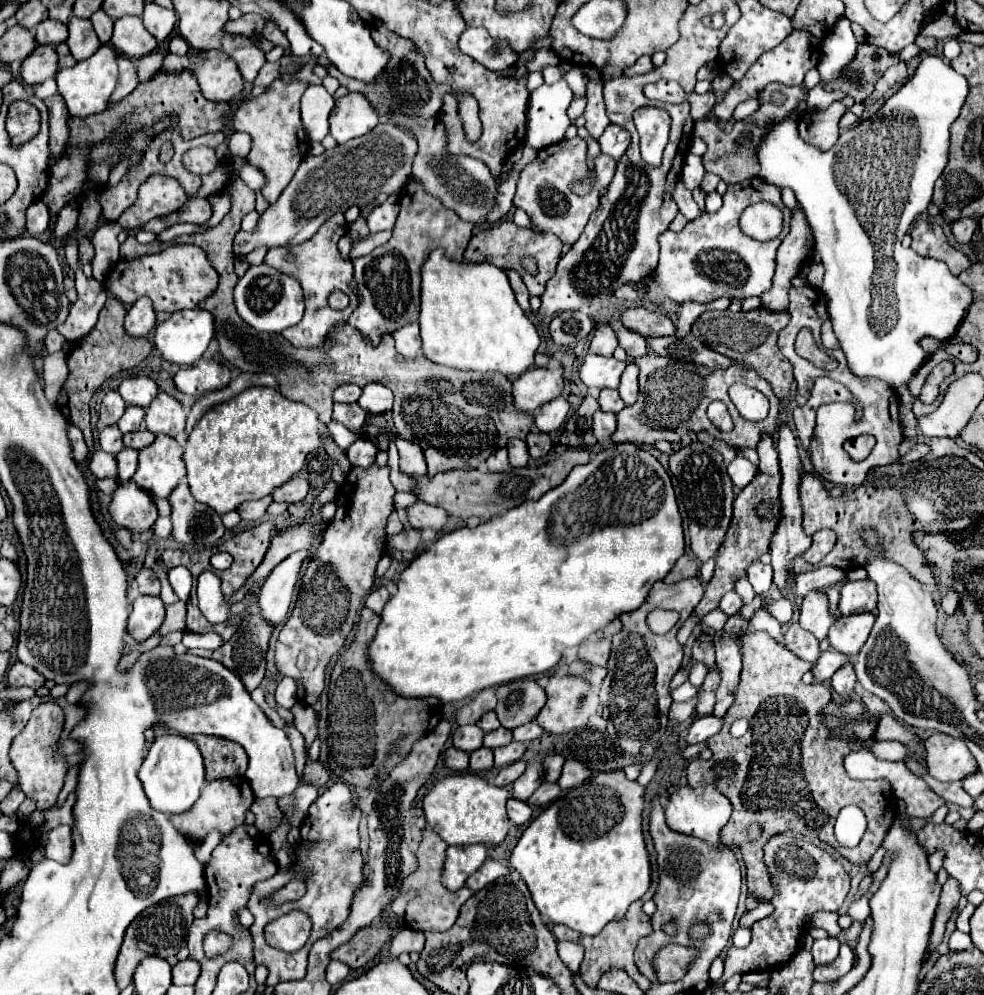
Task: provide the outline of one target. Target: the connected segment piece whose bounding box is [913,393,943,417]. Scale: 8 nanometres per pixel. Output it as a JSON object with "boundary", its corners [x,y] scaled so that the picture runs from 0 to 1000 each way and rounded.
{"boundary":[[[954,395],[954,399],[948,403],[948,405],[936,405],[936,403],[932,403],[930,407],[928,407],[928,415],[932,417],[932,419],[936,419],[936,417],[940,417],[940,415],[946,415],[954,405],[956,405],[956,399],[958,399],[958,395]]]}

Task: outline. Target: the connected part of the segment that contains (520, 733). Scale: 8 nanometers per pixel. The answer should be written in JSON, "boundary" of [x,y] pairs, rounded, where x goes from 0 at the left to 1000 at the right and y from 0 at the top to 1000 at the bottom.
{"boundary":[[[544,723],[538,725],[538,727],[534,727],[534,729],[529,729],[529,731],[525,731],[525,733],[521,733],[521,741],[525,745],[532,745],[532,747],[550,741],[550,737],[552,737],[552,733],[550,733],[550,729]]]}

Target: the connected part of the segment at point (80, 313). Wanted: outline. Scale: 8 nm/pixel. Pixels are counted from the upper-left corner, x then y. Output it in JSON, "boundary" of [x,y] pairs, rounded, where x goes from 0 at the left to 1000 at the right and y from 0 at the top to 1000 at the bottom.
{"boundary":[[[78,262],[80,270],[76,274],[76,290],[78,290],[78,303],[70,311],[70,319],[66,325],[58,329],[58,333],[68,343],[78,343],[86,333],[92,333],[99,325],[99,317],[103,309],[107,307],[107,290],[101,290],[101,284],[97,280],[90,280],[84,276],[84,262]]]}

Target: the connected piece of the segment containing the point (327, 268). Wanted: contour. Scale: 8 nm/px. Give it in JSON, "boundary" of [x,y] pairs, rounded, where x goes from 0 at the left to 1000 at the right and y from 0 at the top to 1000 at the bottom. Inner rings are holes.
{"boundary":[[[347,214],[334,218],[326,230],[310,244],[304,246],[290,246],[290,248],[275,248],[269,256],[269,264],[273,268],[279,268],[282,272],[302,280],[308,288],[310,294],[310,319],[300,327],[290,331],[286,337],[300,349],[322,349],[322,345],[330,343],[332,333],[342,327],[342,325],[351,325],[355,321],[355,317],[359,315],[361,307],[365,307],[365,301],[361,294],[357,294],[357,290],[353,288],[355,280],[359,278],[359,266],[355,260],[349,260],[342,252],[342,242],[347,236],[353,234],[353,222],[349,220]],[[292,256],[292,260],[290,260]],[[296,256],[296,258],[294,258]],[[338,290],[347,290],[349,294],[355,296],[355,309],[349,313],[340,313],[332,307],[332,298]]]}

